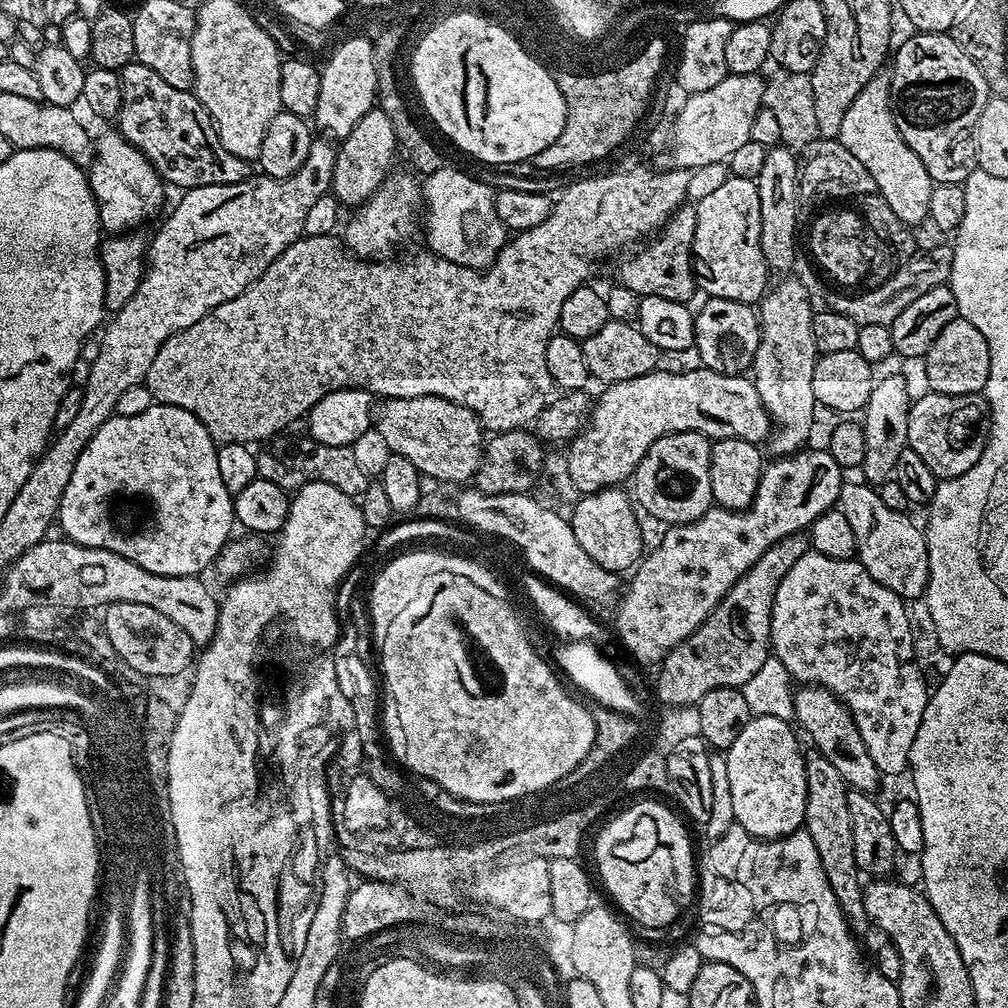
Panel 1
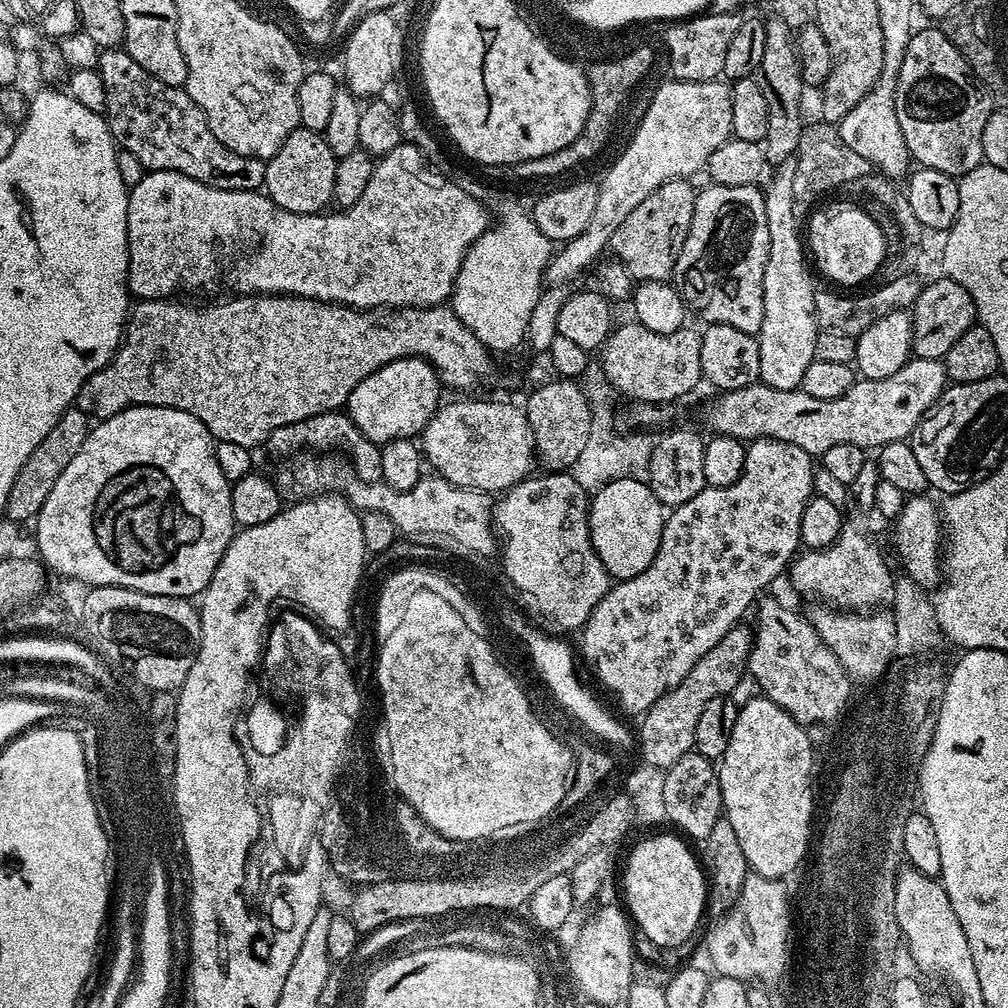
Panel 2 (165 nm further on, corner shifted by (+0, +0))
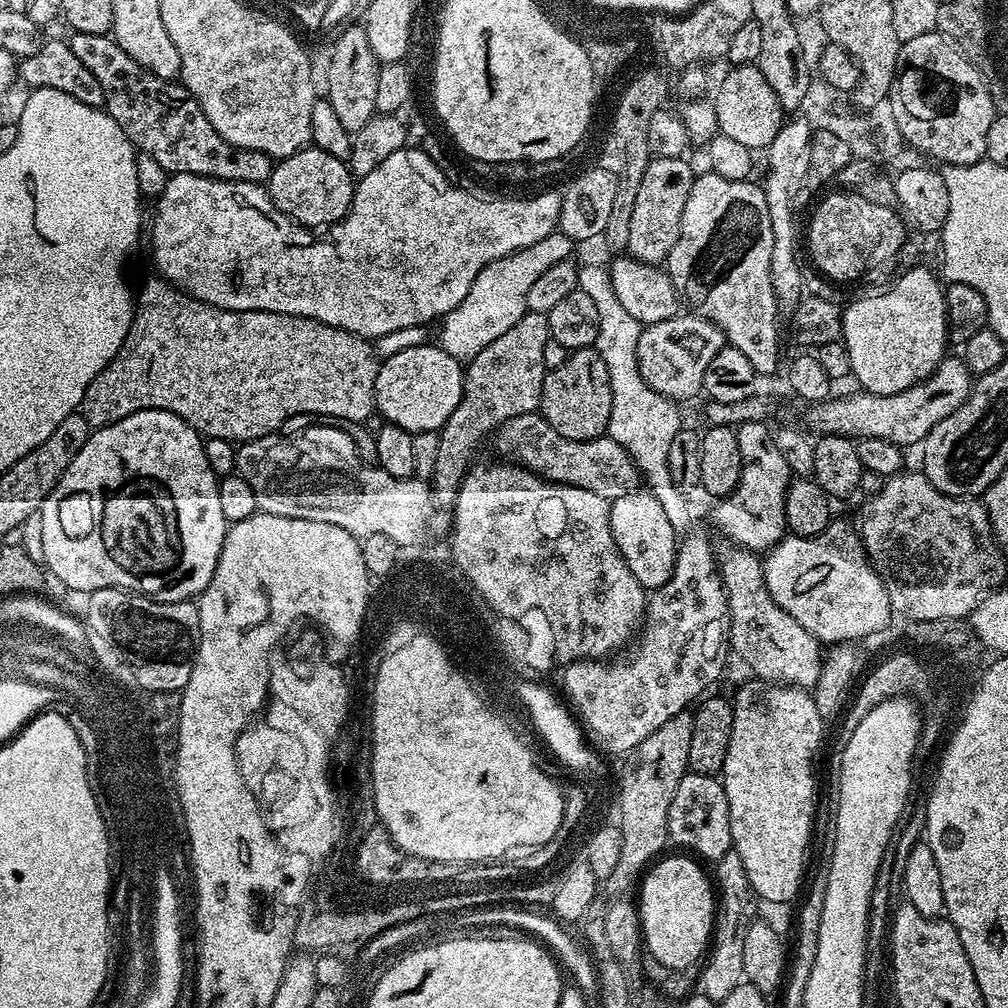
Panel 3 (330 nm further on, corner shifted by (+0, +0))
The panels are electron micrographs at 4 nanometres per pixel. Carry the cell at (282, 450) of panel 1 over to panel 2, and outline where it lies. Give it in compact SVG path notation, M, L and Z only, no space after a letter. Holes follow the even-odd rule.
M343 411L323 412L317 416L306 418L302 422L290 422L290 426L278 426L278 430L270 433L266 441L269 448L276 456L292 456L303 453L305 450L335 450L350 465L355 479L362 482L382 481L382 454L381 445L376 444ZM303 448L308 448L304 449ZM324 448L324 449L316 449ZM301 451L301 452L300 452ZM295 452L300 452L296 453Z

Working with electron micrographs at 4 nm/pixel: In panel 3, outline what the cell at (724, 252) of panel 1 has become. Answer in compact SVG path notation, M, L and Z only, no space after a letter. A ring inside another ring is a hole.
M716 172L693 179L690 198L682 210L682 230L674 250L670 250L666 271L677 293L689 304L695 315L716 325L731 347L742 350L750 358L750 366L761 377L776 368L780 338L776 334L776 307L778 301L772 285L770 258L774 254L774 230L770 230L770 210L766 206L764 189L747 179L730 181Z

